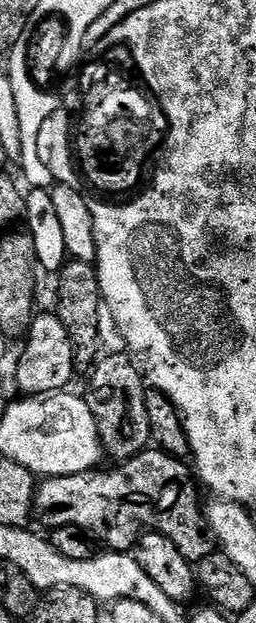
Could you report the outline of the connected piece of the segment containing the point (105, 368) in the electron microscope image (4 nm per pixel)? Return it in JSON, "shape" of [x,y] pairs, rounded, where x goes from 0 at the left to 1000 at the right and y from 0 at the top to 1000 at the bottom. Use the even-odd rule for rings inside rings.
{"shape":[[[434,570],[391,575],[379,587],[352,597],[355,623],[332,629],[348,657],[371,665],[379,689],[387,690],[391,719],[445,740],[492,740],[578,722],[590,703],[590,665],[566,602],[555,594],[512,584],[516,571]],[[563,621],[563,623],[559,623]],[[574,626],[574,628],[570,628]]]}

